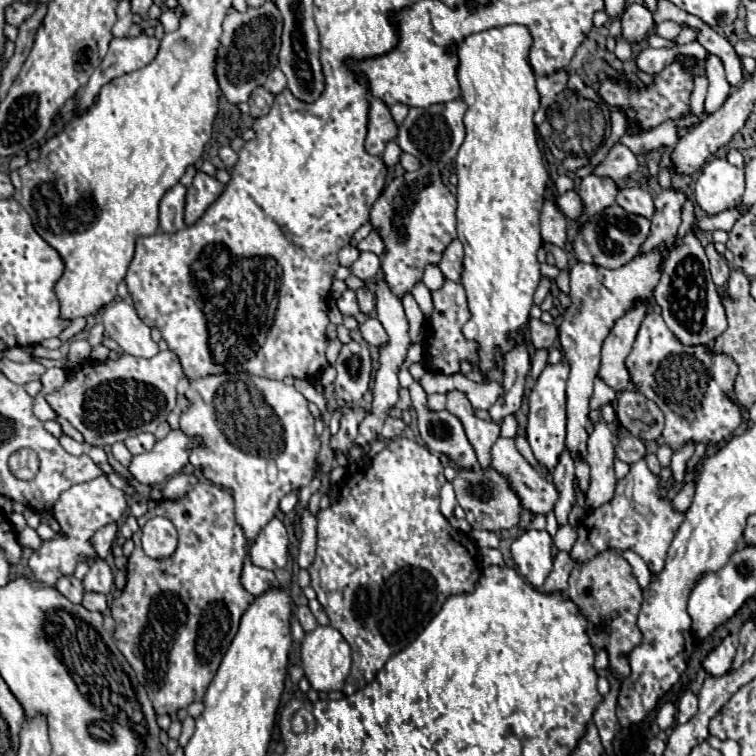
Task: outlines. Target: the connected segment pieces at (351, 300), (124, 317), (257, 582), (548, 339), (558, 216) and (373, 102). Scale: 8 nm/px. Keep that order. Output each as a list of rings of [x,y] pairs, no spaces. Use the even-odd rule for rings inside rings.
[[[345,290],[343,296],[337,300],[337,306],[343,316],[359,316],[359,306],[357,306],[353,290]]]
[[[113,300],[103,308],[101,320],[109,338],[113,338],[125,354],[151,358],[159,352],[157,344],[151,340],[149,326],[141,322],[141,318],[129,302]]]
[[[245,562],[243,574],[241,574],[241,584],[249,594],[261,596],[267,590],[275,588],[275,574],[271,570],[265,570],[265,568],[259,568],[251,562]]]
[[[531,318],[529,320],[529,340],[537,350],[551,348],[557,342],[557,328],[553,324],[543,324],[541,320]]]
[[[553,198],[545,200],[545,206],[541,210],[541,238],[547,244],[563,248],[567,242],[567,222],[565,216],[555,206]]]
[[[369,98],[369,132],[365,140],[365,150],[373,156],[381,156],[385,146],[397,138],[397,122],[391,116],[391,110],[379,98]]]

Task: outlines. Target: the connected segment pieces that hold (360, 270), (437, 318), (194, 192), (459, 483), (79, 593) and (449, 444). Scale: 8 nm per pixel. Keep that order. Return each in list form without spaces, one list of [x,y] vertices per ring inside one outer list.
[[[361,252],[359,260],[351,266],[351,272],[361,280],[369,280],[379,272],[379,268],[381,268],[381,258],[379,256],[375,256],[371,252]]]
[[[445,280],[443,288],[439,292],[433,292],[433,314],[431,320],[427,322],[429,326],[429,336],[425,340],[425,362],[431,364],[431,370],[443,372],[443,374],[455,374],[459,372],[459,362],[469,360],[475,364],[477,360],[477,344],[469,342],[463,338],[461,328],[469,320],[469,308],[465,300],[465,290],[461,284]]]
[[[197,172],[193,184],[187,188],[187,204],[185,204],[185,224],[193,224],[197,222],[203,212],[219,198],[219,194],[223,192],[223,184],[213,178],[207,176],[205,172]]]
[[[493,468],[489,470],[459,470],[453,480],[457,504],[465,510],[465,518],[471,530],[493,530],[499,532],[503,528],[513,528],[521,518],[521,504],[515,492],[509,488],[507,480],[497,474]]]
[[[61,576],[55,586],[67,600],[79,604],[83,598],[83,584],[75,576]]]
[[[413,382],[409,386],[409,390],[411,390],[413,406],[417,408],[419,432],[421,432],[423,442],[427,444],[427,448],[433,452],[439,452],[439,454],[447,454],[459,468],[477,466],[477,456],[465,436],[461,422],[447,410],[429,412],[425,408],[427,394],[423,392],[423,388],[417,382]]]

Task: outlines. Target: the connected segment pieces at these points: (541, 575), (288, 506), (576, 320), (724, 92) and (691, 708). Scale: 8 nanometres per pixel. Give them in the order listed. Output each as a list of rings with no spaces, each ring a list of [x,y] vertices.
[[[531,530],[521,534],[511,546],[519,574],[535,588],[541,588],[551,572],[551,544],[553,540],[545,530]]]
[[[291,490],[283,500],[281,500],[281,504],[279,504],[279,508],[287,514],[287,512],[291,512],[291,510],[295,510],[295,506],[297,506],[297,502],[299,502],[299,490]]]
[[[673,244],[671,246],[661,246],[661,248],[655,248],[655,250],[649,250],[649,252],[641,252],[639,256],[635,256],[631,262],[623,264],[621,268],[615,268],[615,270],[609,270],[609,268],[603,268],[603,266],[595,266],[595,264],[583,264],[583,262],[577,262],[569,276],[571,276],[571,292],[569,292],[569,298],[571,298],[571,304],[569,308],[563,310],[563,322],[559,326],[559,344],[561,344],[561,352],[563,352],[563,360],[569,364],[571,372],[569,372],[569,380],[566,383],[566,447],[567,450],[571,450],[571,458],[579,458],[583,462],[587,462],[587,430],[585,426],[589,424],[589,400],[591,400],[591,390],[593,390],[593,382],[597,378],[597,372],[599,372],[599,364],[601,364],[601,346],[603,346],[603,340],[607,338],[607,334],[611,332],[611,326],[623,316],[627,314],[627,310],[633,310],[639,302],[651,302],[653,298],[653,292],[655,292],[655,286],[659,284],[659,278],[661,278],[661,266],[665,264],[669,252],[671,252]]]
[[[715,54],[707,56],[705,68],[707,68],[707,78],[709,78],[709,94],[705,100],[705,112],[713,114],[715,110],[719,110],[725,104],[731,86],[725,80],[723,62],[719,62],[719,58],[715,58]]]
[[[687,690],[683,696],[681,696],[681,700],[679,700],[679,704],[677,704],[677,722],[679,724],[685,724],[689,718],[693,718],[697,714],[697,694],[695,692],[691,692],[691,690]]]

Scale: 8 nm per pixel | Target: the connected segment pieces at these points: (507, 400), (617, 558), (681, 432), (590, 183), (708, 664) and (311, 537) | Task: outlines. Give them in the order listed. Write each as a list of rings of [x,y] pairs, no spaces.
[[[517,338],[517,346],[505,356],[503,374],[499,378],[499,384],[503,386],[503,394],[499,400],[491,406],[489,416],[493,422],[501,424],[501,420],[509,414],[515,414],[515,410],[521,408],[523,394],[525,394],[525,380],[531,370],[527,344],[523,338]]]
[[[605,550],[589,562],[575,564],[569,576],[567,596],[571,602],[575,602],[575,606],[587,620],[587,634],[591,646],[595,650],[605,650],[609,654],[607,670],[611,670],[615,674],[615,680],[621,684],[623,678],[631,674],[631,650],[639,646],[639,642],[643,642],[643,636],[637,628],[637,614],[643,602],[643,590],[637,584],[633,568],[621,556],[619,550]]]
[[[647,312],[625,366],[637,390],[653,400],[665,414],[665,430],[657,438],[659,446],[667,444],[677,452],[687,442],[719,444],[743,422],[741,406],[731,398],[737,378],[733,358],[715,354],[707,346],[683,346],[655,312]]]
[[[585,176],[581,180],[579,186],[579,196],[583,200],[583,214],[579,216],[577,224],[583,226],[583,222],[587,222],[587,218],[591,218],[591,214],[599,214],[599,210],[605,210],[607,206],[611,206],[615,202],[619,188],[613,184],[611,178],[599,178],[599,176]]]
[[[729,634],[705,660],[703,660],[703,668],[711,674],[711,676],[723,676],[729,672],[735,650],[737,650],[739,638],[737,634]]]
[[[305,508],[301,512],[301,542],[299,542],[299,558],[297,564],[301,568],[309,568],[315,558],[317,548],[317,518]]]

